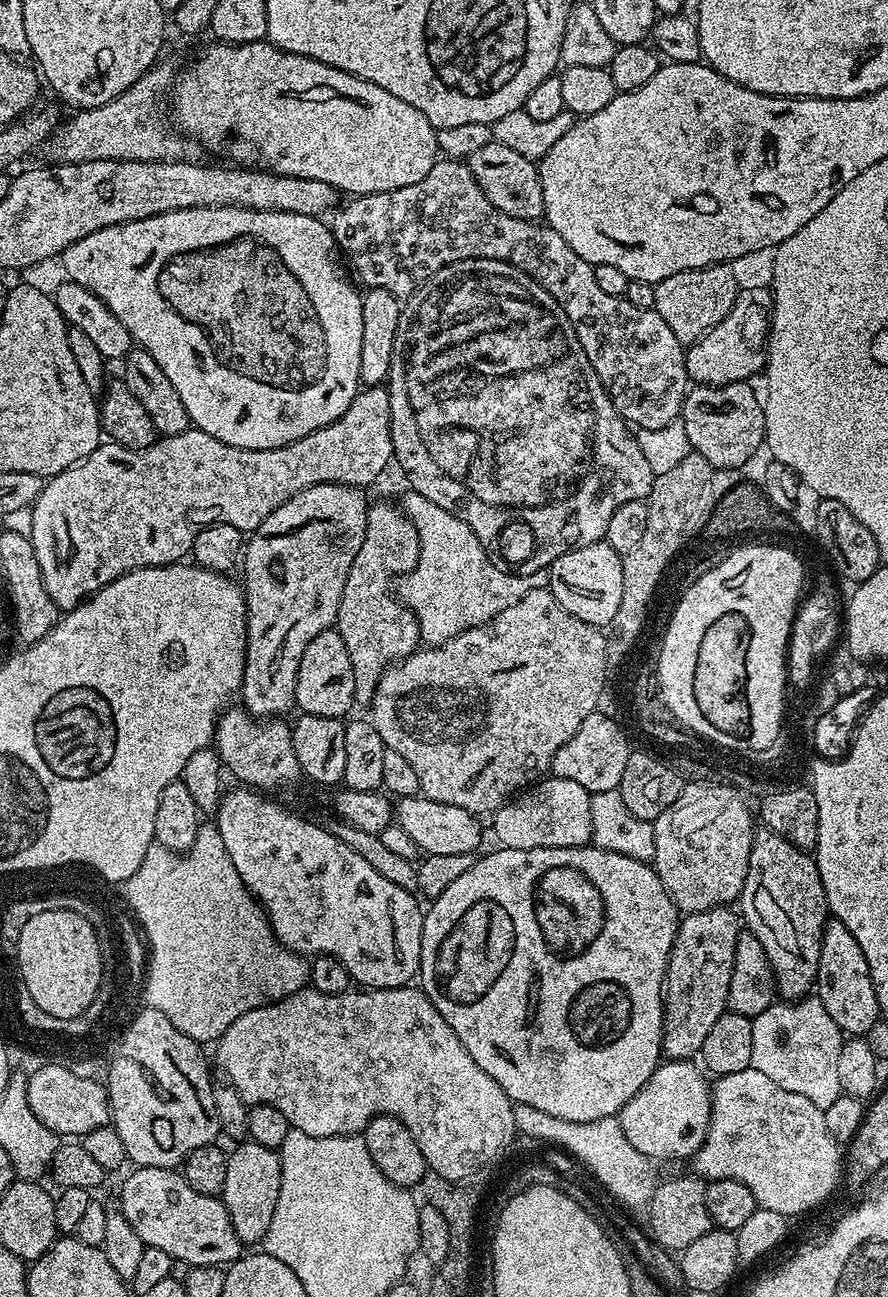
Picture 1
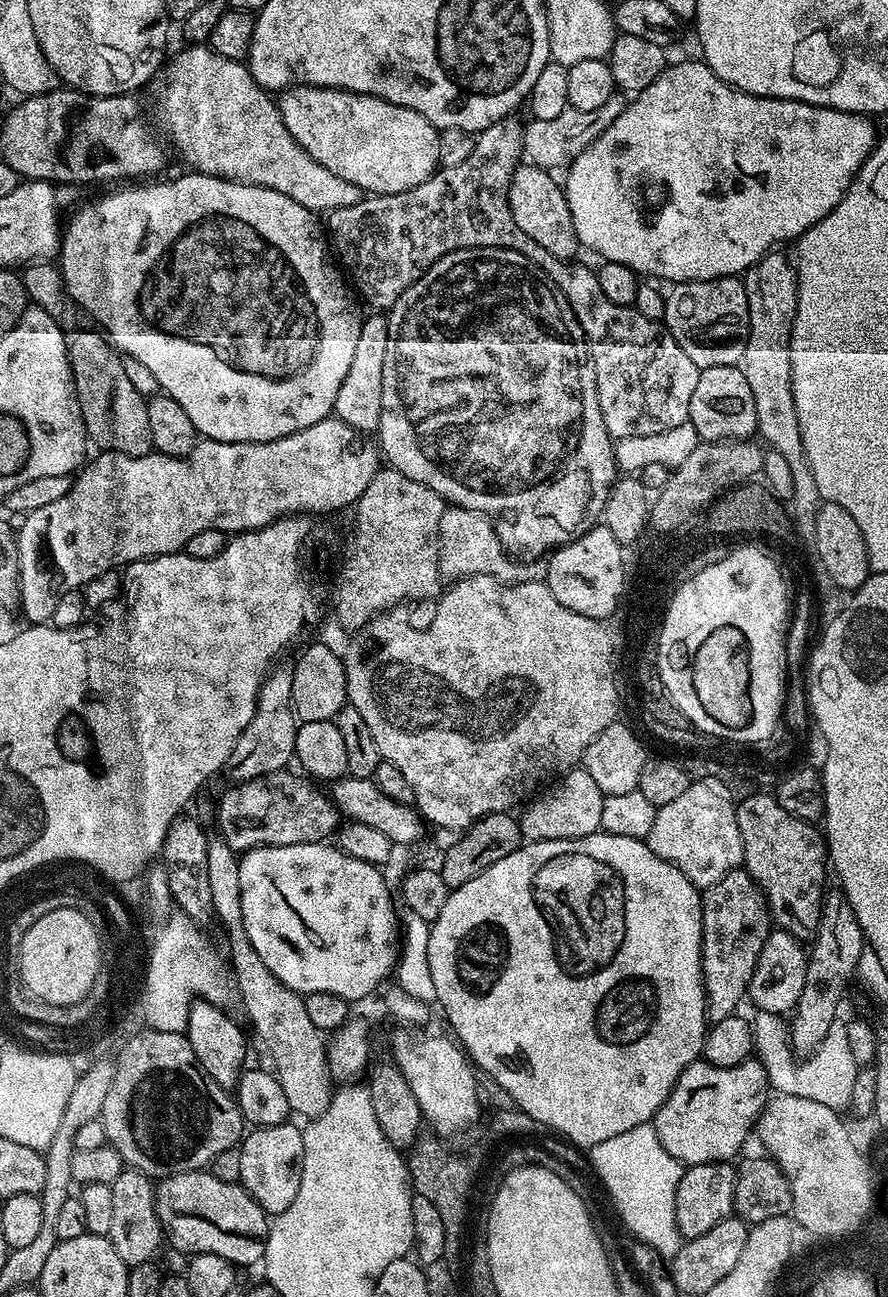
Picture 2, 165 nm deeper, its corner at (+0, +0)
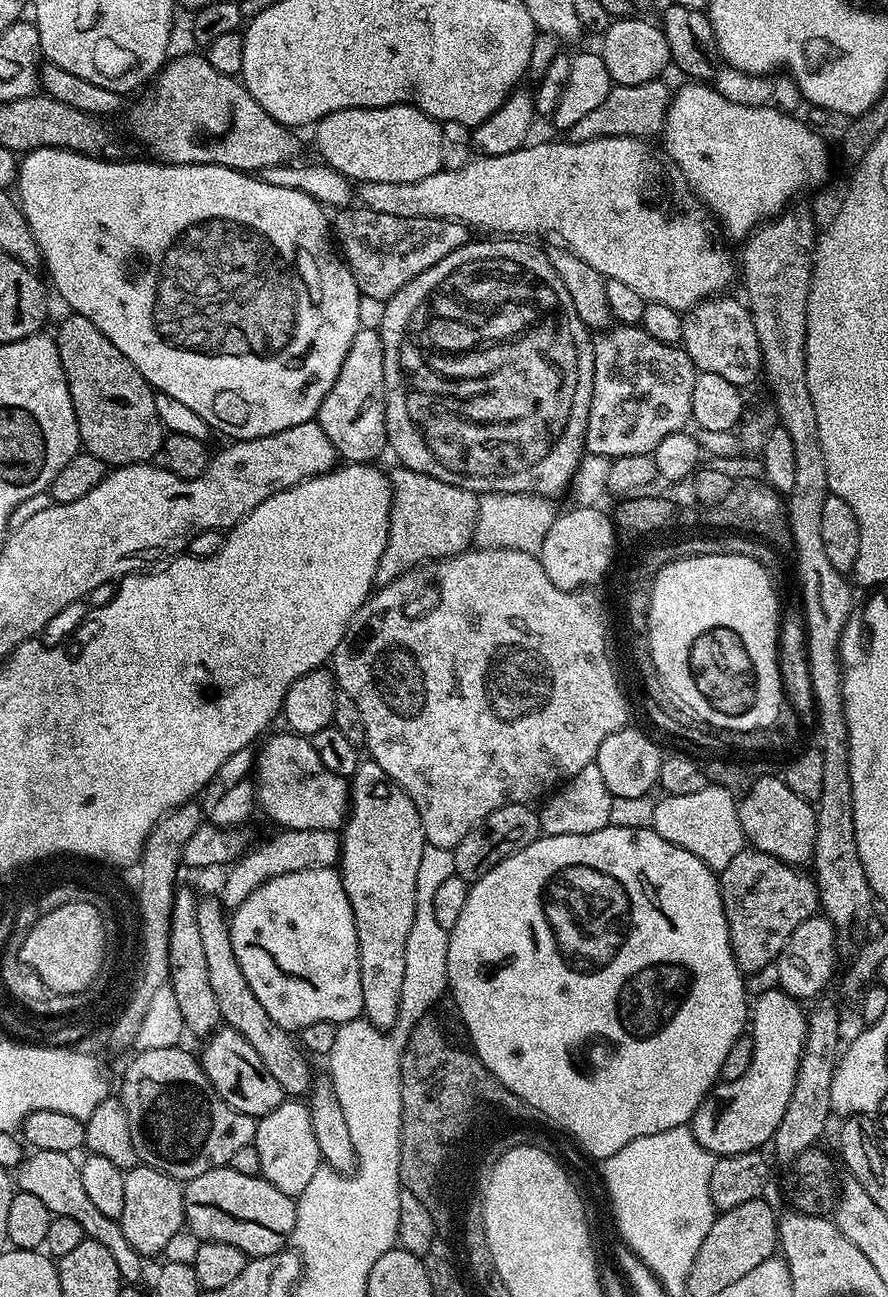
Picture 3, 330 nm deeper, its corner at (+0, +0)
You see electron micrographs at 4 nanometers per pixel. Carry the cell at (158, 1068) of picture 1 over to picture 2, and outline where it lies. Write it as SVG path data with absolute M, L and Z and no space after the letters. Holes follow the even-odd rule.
M144 1030L132 1044L128 1044L128 1052L122 1054L120 1059L120 1072L116 1072L115 1084L112 1084L112 1092L108 1092L108 1108L104 1108L104 1114L101 1122L104 1123L105 1141L120 1155L121 1160L129 1169L143 1172L149 1178L163 1178L173 1176L179 1172L199 1172L207 1169L218 1154L226 1150L236 1148L246 1132L246 1121L240 1113L240 1106L230 1095L229 1089L218 1086L204 1073L198 1058L194 1058L194 1050L190 1046L187 1035L184 1032L154 1032Z

